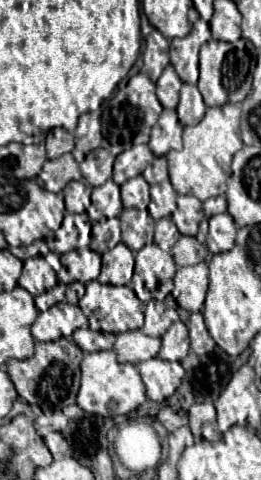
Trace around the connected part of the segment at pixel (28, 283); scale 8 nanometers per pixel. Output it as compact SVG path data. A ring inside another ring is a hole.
M34 256L24 260L24 270L18 278L18 286L28 290L32 296L38 296L58 284L56 272L50 268L50 264L42 256Z

